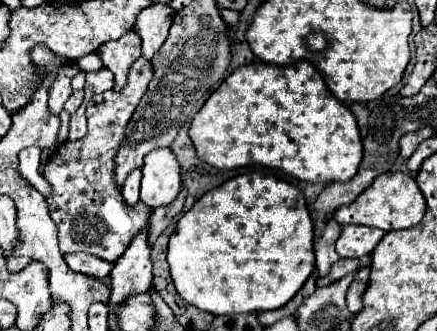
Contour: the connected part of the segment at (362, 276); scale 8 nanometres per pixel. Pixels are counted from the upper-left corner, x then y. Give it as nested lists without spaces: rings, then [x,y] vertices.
[[[362,267],[362,269],[356,273],[356,279],[354,279],[354,283],[350,285],[350,289],[348,289],[346,301],[348,301],[348,309],[350,309],[352,313],[362,311],[362,295],[364,295],[364,291],[366,291],[366,287],[368,287],[368,275],[370,275],[370,269],[368,269],[368,267]]]

